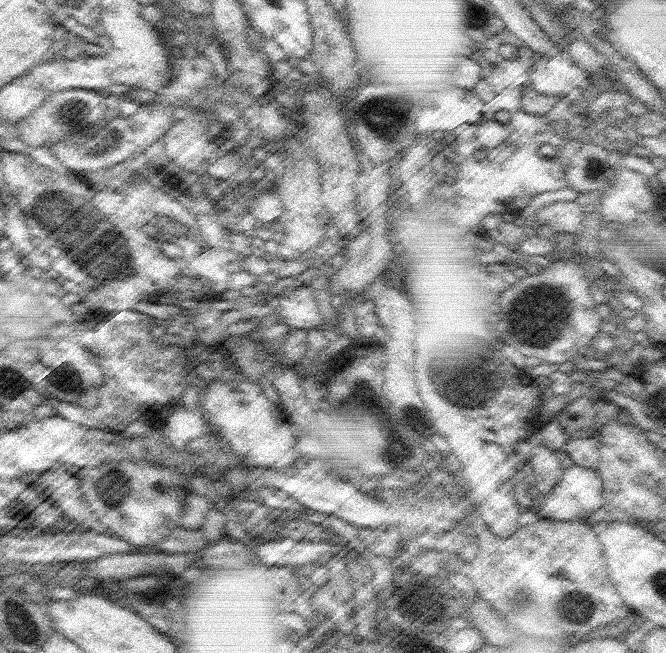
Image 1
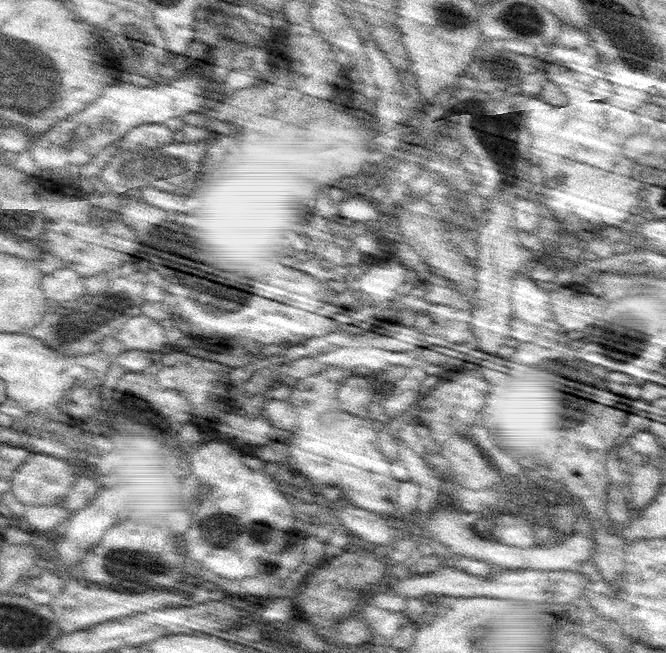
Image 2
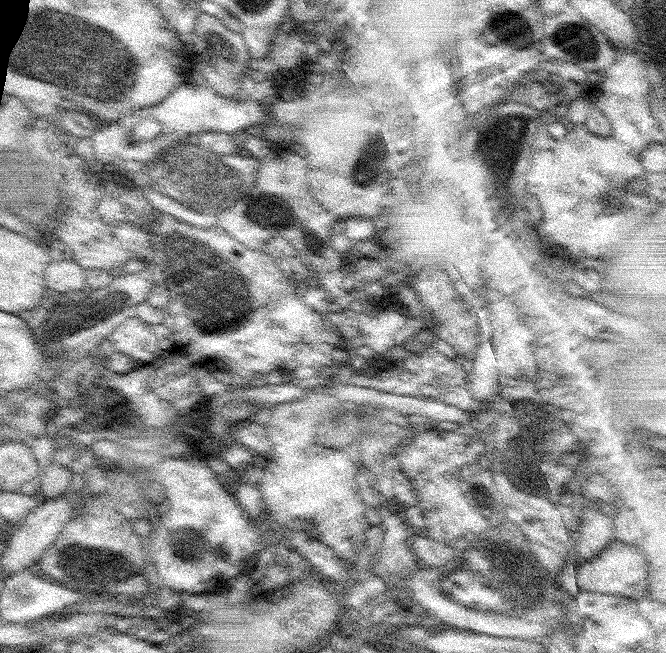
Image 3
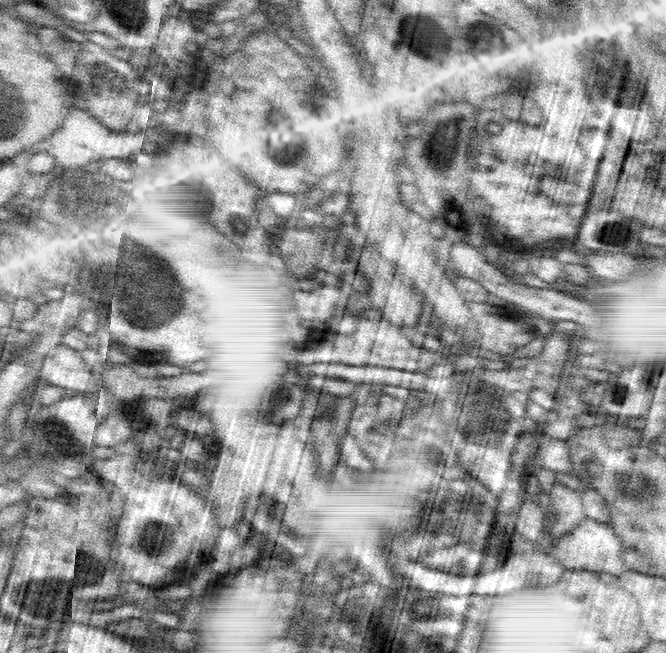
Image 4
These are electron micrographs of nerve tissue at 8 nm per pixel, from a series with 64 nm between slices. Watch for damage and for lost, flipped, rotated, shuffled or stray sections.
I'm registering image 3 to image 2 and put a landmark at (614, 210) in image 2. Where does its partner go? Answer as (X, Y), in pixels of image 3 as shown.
(602, 247)

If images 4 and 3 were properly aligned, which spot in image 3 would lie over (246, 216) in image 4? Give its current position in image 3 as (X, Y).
(321, 237)

